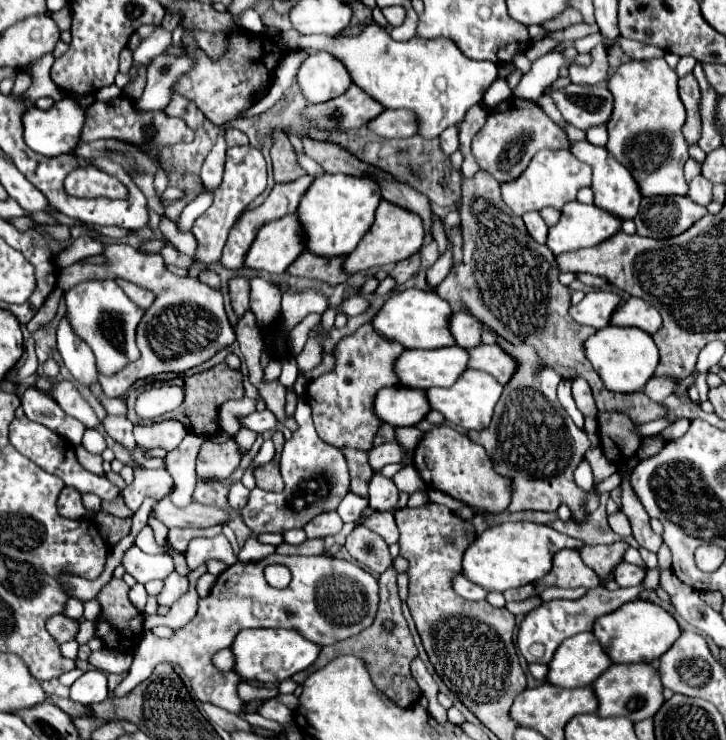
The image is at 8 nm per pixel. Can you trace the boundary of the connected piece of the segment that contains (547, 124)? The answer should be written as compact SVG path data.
M509 97L489 111L485 125L473 137L471 149L473 149L473 155L475 155L477 163L481 165L481 169L487 171L489 175L493 175L499 183L503 183L503 181L517 179L521 175L521 171L525 171L525 167L529 165L531 157L537 151L569 149L569 145L571 145L571 141L567 139L565 131L561 131L549 119L549 115L543 113L543 109L537 103L525 101L519 97Z

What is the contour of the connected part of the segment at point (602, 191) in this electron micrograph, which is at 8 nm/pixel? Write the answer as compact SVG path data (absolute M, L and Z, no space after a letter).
M589 141L573 143L571 153L577 159L589 163L591 169L593 169L593 185L591 185L591 189L595 193L595 205L605 209L605 211L609 211L609 213L613 213L613 215L617 215L617 217L621 217L621 219L633 219L637 215L637 211L639 211L639 203L641 203L643 195L639 191L637 181L631 177L631 173L621 163L617 163L605 147L595 147Z

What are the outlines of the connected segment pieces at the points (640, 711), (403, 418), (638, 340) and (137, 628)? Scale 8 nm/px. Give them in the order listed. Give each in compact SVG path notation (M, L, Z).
M629 663L629 665L611 665L605 673L601 673L593 681L593 691L599 699L599 709L597 715L601 717L627 717L633 723L643 721L647 717L653 717L657 709L665 703L663 697L663 685L661 679L657 677L657 669L653 669L649 663Z
M403 385L381 389L375 397L375 413L381 421L393 423L421 423L429 413L425 389L409 389Z
M615 327L597 331L585 341L585 355L607 385L607 389L617 393L635 393L645 387L645 383L653 377L659 365L659 349L653 337L637 327Z
M111 577L111 581L103 585L97 595L101 613L97 617L95 637L101 639L107 649L133 651L145 631L145 617L137 607L133 607L127 593L129 585L123 579Z

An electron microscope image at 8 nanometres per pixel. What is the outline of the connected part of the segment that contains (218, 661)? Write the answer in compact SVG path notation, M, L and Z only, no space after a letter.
M229 648L218 651L213 656L213 663L220 671L233 670L234 662L234 655Z

